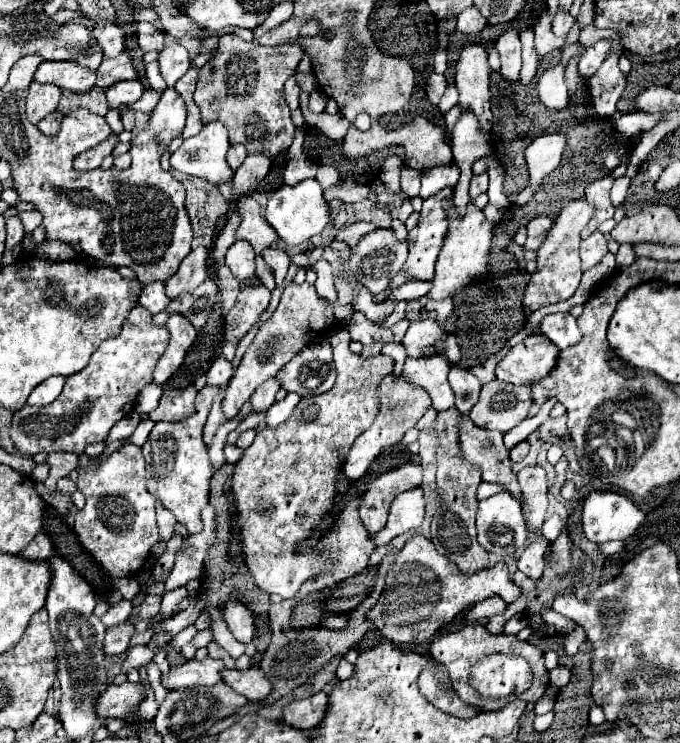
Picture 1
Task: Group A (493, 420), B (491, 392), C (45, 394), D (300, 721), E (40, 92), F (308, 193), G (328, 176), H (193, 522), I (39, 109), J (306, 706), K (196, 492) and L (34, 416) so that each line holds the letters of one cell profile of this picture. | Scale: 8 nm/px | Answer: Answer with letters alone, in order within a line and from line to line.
A B
C
D J
E I
F
G
H K
L

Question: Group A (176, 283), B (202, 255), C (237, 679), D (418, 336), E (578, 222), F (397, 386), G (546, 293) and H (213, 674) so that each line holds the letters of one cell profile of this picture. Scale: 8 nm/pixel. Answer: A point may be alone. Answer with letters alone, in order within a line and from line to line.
A B
C
D
E G
F
H

